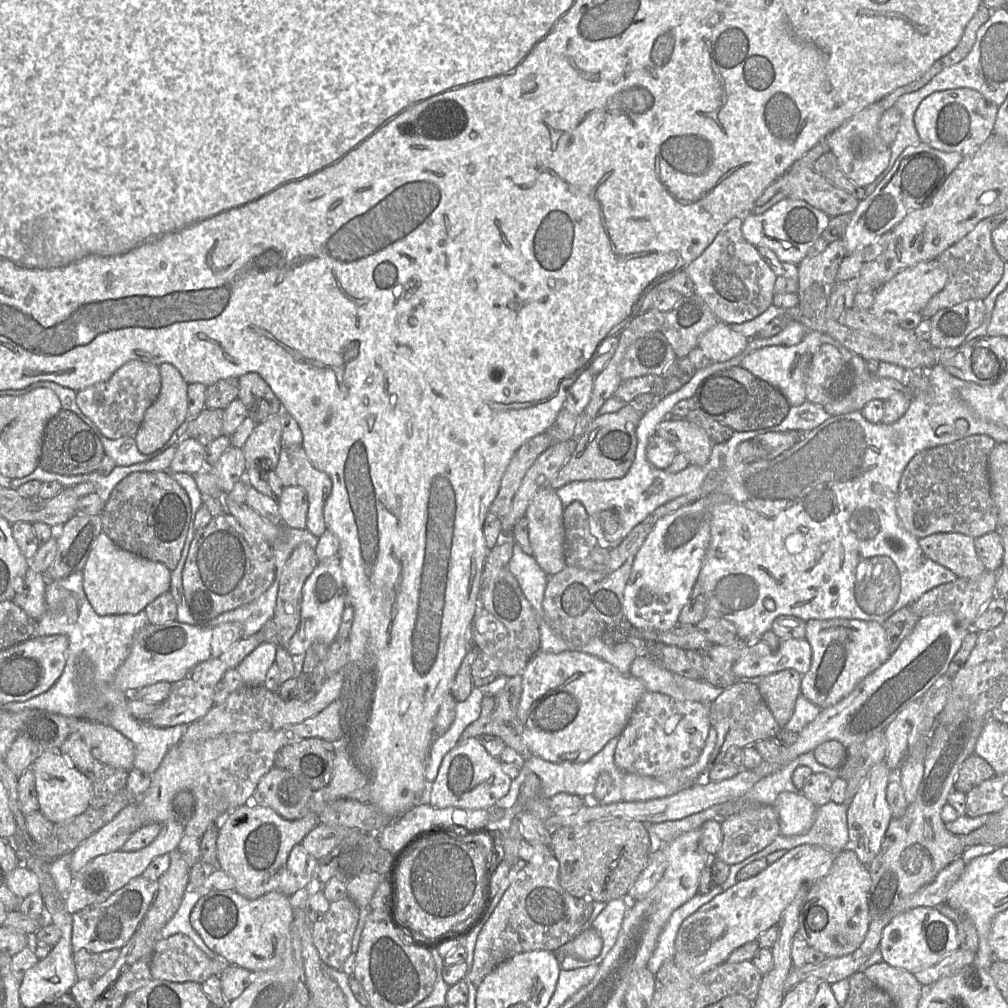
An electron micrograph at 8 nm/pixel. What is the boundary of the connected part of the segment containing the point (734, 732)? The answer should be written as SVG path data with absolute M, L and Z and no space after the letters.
M737 681L732 686L725 688L715 701L710 704L710 713L712 726L715 727L717 731L717 742L709 758L708 769L704 777L710 769L722 762L726 752L731 746L744 748L746 746L754 745L759 740L775 737L781 729L764 701L758 685L754 683Z

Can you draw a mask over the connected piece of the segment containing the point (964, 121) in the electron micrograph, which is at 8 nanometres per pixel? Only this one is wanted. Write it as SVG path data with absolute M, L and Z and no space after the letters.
M971 88L938 91L920 103L914 114L914 126L921 142L940 151L960 153L964 157L993 134L998 108Z

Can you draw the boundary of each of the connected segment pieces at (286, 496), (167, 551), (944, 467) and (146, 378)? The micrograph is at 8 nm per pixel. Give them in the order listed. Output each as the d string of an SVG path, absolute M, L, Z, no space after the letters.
M284 487L278 506L283 525L295 529L306 528L308 497L302 488Z
M137 471L123 478L111 491L104 507L99 514L101 516L102 532L105 533L118 547L131 552L144 559L159 562L165 565L170 571L173 571L180 561L182 549L187 536L188 526L191 518L191 504L186 491L170 475L169 471Z
M972 435L916 454L904 469L898 490L897 515L902 526L920 539L942 532L959 532L976 539L998 528L998 511L988 474L988 457L997 443L987 435Z
M130 360L117 369L104 382L98 382L77 391L76 402L99 432L107 438L134 437L144 418L146 410L160 393L161 376L159 367L140 360Z

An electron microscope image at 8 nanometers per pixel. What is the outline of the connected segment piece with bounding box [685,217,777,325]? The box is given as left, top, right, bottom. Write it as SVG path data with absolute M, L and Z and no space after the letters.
M732 218L718 232L713 242L693 260L685 271L695 285L695 294L704 300L720 322L739 324L762 314L773 302L776 274L761 258L757 247L749 243L742 234L742 218Z

